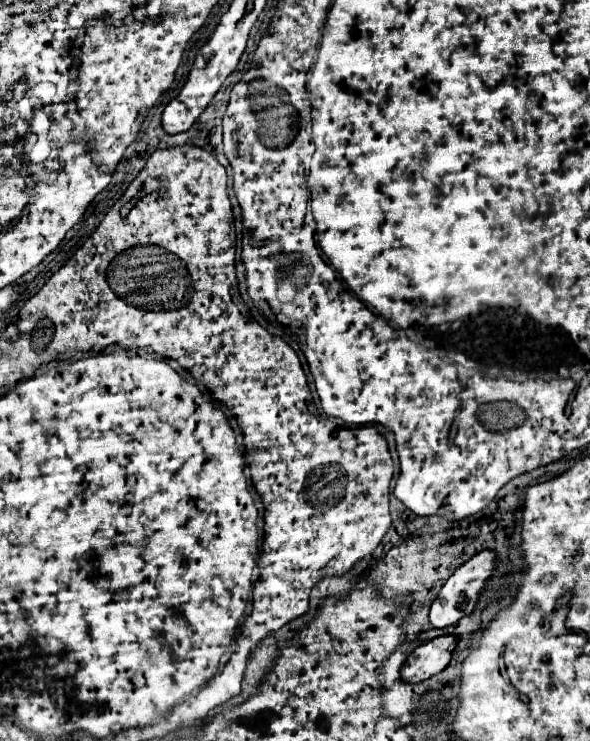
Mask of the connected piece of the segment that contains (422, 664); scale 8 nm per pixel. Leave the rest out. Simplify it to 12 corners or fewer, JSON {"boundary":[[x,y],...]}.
{"boundary":[[457,635],[419,645],[401,669],[403,681],[421,683],[449,665]]}

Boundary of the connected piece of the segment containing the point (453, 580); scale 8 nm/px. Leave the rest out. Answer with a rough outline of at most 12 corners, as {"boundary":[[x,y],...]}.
{"boundary":[[473,555],[431,605],[431,625],[457,623],[475,611],[497,555]]}

